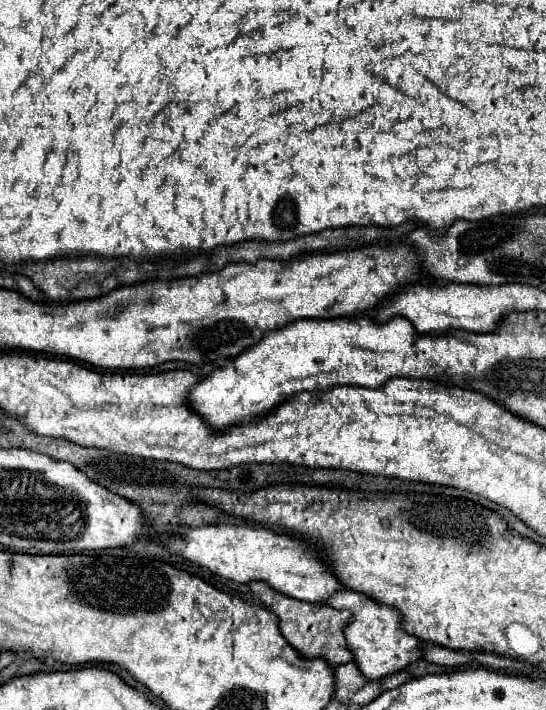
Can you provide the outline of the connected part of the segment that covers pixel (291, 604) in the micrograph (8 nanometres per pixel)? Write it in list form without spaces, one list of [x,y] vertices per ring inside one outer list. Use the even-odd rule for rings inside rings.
[[[264,581],[250,583],[250,589],[252,589],[254,597],[258,597],[260,603],[268,609],[274,605],[274,599],[276,599],[276,615],[280,617],[280,631],[282,631],[284,639],[288,639],[288,643],[302,657],[308,657],[308,659],[310,657],[322,657],[332,667],[348,663],[354,659],[350,649],[346,649],[346,639],[342,637],[342,629],[346,627],[346,621],[350,621],[350,613],[330,609],[330,605],[322,605],[322,603],[318,605],[318,603],[308,603],[308,601],[298,601],[298,599],[286,597],[286,595],[270,589],[268,585],[264,585]],[[328,643],[338,643],[338,647],[332,647]]]

